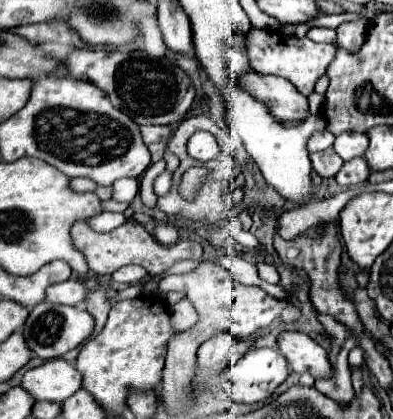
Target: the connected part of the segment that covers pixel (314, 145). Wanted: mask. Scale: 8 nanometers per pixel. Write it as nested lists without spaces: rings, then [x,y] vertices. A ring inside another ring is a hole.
[[[319,131],[319,133],[311,135],[307,149],[309,149],[309,153],[325,151],[325,149],[329,149],[329,147],[333,145],[333,141],[335,141],[335,135],[333,135],[333,133],[329,133],[329,131]]]

